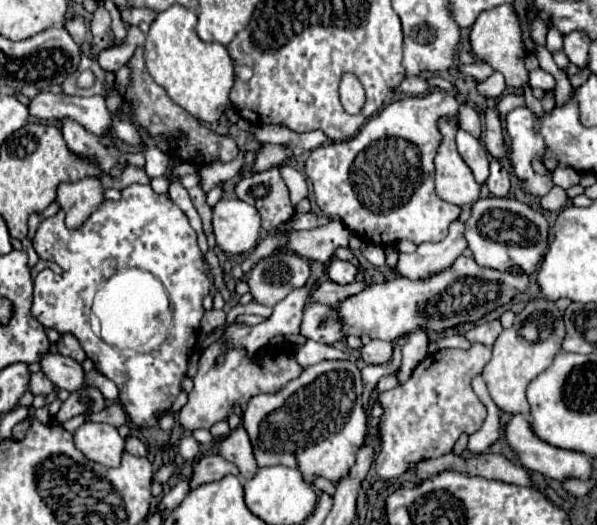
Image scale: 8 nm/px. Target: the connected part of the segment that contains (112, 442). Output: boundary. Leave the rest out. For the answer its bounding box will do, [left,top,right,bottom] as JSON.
[73,422,125,468]

